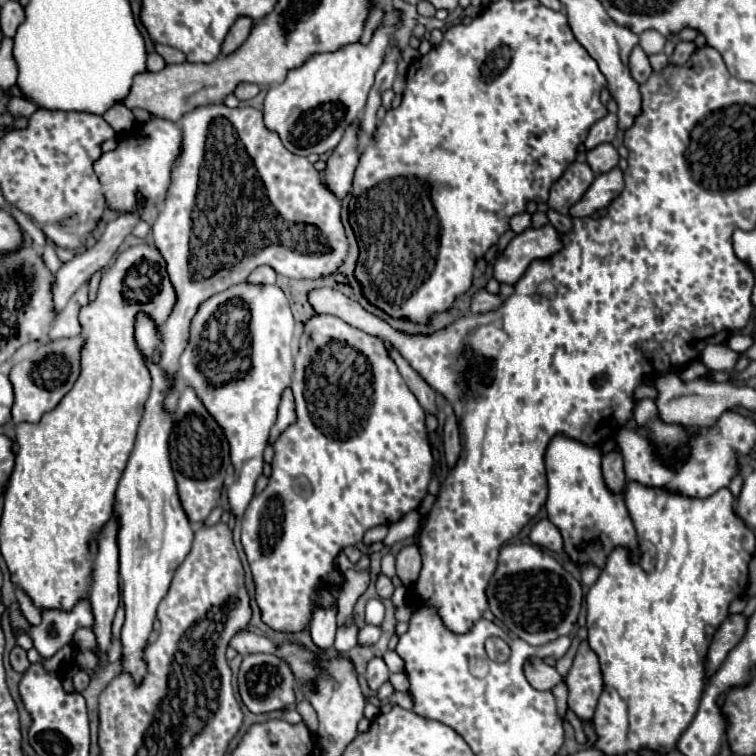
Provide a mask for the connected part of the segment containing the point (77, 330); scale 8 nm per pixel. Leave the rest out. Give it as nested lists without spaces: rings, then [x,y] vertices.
[[[87,284],[73,294],[69,304],[59,312],[57,320],[49,328],[47,338],[49,340],[59,340],[59,338],[69,338],[81,334],[81,324],[79,324],[79,310],[87,304]]]

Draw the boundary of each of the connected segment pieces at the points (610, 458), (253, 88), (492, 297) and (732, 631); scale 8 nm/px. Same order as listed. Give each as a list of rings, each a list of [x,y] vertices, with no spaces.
[[[619,448],[603,454],[603,476],[613,492],[621,492],[621,486],[625,484],[625,472],[623,472],[623,456]]]
[[[239,84],[235,90],[235,96],[243,102],[243,100],[251,100],[259,94],[259,86],[257,84]]]
[[[479,290],[475,296],[473,296],[473,302],[471,302],[471,312],[493,312],[497,310],[499,306],[503,304],[501,296],[499,294],[491,294],[487,290]]]
[[[729,614],[725,618],[725,622],[717,630],[717,634],[713,636],[713,642],[709,646],[707,676],[711,676],[719,668],[719,664],[725,660],[729,650],[735,648],[737,642],[743,638],[745,630],[747,630],[747,618],[743,614]]]

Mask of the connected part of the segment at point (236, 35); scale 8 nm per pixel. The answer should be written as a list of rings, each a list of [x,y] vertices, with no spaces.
[[[239,16],[235,20],[235,24],[231,26],[231,30],[223,42],[223,54],[235,52],[247,40],[247,36],[251,32],[251,24],[253,24],[253,20],[249,16]]]

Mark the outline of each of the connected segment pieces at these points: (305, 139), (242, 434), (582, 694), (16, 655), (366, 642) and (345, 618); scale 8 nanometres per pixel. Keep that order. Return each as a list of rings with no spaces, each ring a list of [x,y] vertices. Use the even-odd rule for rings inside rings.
[[[391,10],[385,16],[385,22],[381,24],[381,28],[373,34],[373,40],[363,46],[363,44],[349,44],[333,54],[317,54],[315,58],[307,60],[301,68],[295,68],[287,74],[287,78],[279,84],[279,86],[271,86],[267,96],[265,96],[265,106],[263,106],[263,118],[265,118],[265,126],[271,132],[277,132],[277,136],[281,138],[281,142],[285,144],[285,148],[289,148],[289,152],[297,154],[297,156],[309,156],[309,154],[325,154],[329,150],[333,150],[345,128],[349,124],[353,124],[363,108],[365,108],[365,100],[367,94],[373,86],[373,78],[375,72],[379,70],[381,62],[383,62],[383,54],[389,48],[389,34],[395,30],[395,26],[399,24],[399,12]]]
[[[241,282],[237,286],[211,296],[201,304],[193,324],[189,328],[187,346],[179,358],[179,376],[185,386],[193,388],[205,410],[217,420],[223,436],[229,440],[231,464],[235,468],[235,482],[227,488],[231,514],[241,518],[255,494],[255,480],[263,470],[263,450],[269,440],[269,432],[277,420],[277,406],[283,390],[291,382],[293,374],[293,338],[295,320],[289,310],[289,302],[277,286],[251,286]]]
[[[583,642],[577,650],[573,666],[567,674],[567,688],[569,688],[569,708],[581,720],[589,720],[597,706],[597,698],[603,690],[603,680],[597,656],[589,650],[587,642]]]
[[[15,646],[11,652],[11,666],[15,672],[27,672],[29,668],[29,660],[27,660],[27,652],[21,646]]]
[[[365,624],[363,628],[359,628],[357,632],[357,646],[373,646],[377,644],[377,640],[381,638],[381,626],[375,624]]]
[[[355,570],[345,572],[345,586],[337,598],[337,626],[349,624],[349,618],[353,614],[353,606],[355,606],[357,598],[365,592],[367,584],[369,584],[367,570],[365,572],[355,572]]]

